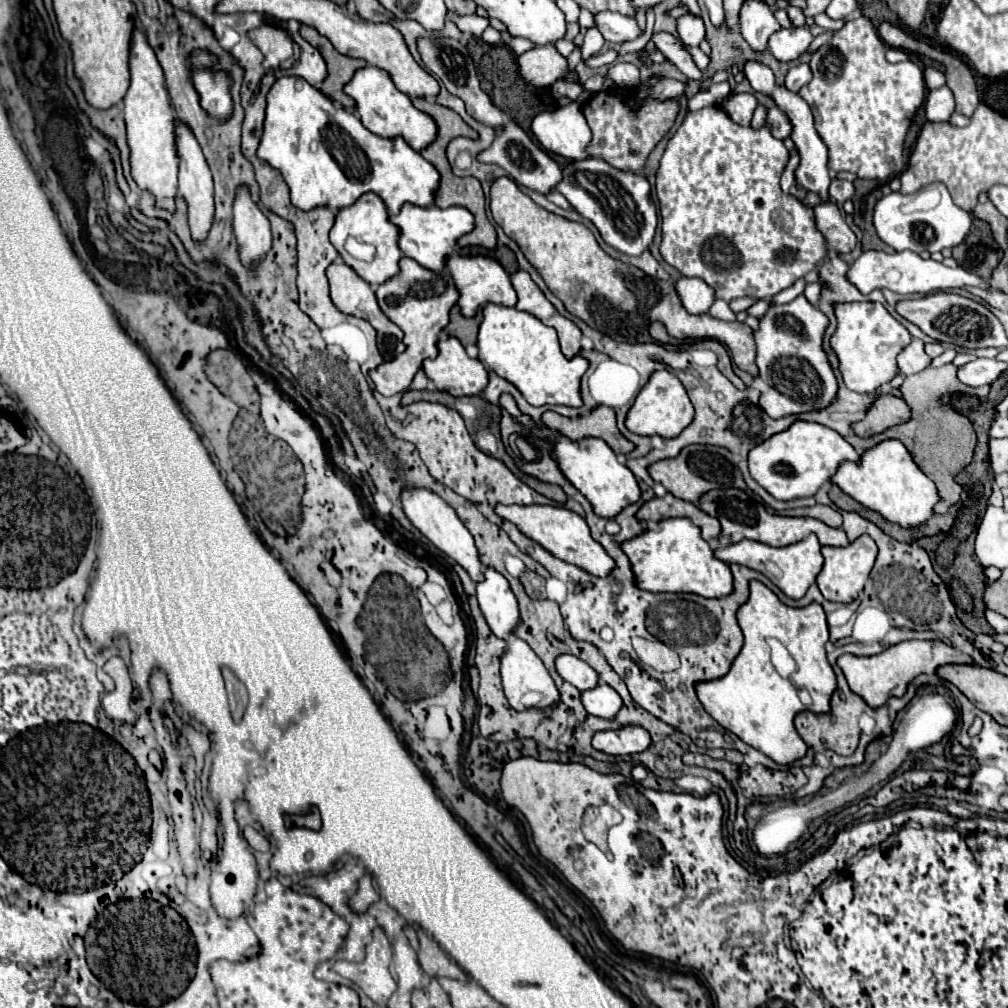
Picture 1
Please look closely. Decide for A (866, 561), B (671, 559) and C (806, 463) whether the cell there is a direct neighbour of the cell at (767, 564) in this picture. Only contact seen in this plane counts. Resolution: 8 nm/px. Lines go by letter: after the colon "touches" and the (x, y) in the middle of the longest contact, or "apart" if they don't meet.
A: touches (821, 566)
B: touches (719, 558)
C: apart

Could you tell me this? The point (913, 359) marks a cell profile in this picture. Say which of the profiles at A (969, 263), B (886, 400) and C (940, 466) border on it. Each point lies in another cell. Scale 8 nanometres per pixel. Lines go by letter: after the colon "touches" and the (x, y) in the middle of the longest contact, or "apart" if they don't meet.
A: apart
B: apart
C: touches (917, 372)

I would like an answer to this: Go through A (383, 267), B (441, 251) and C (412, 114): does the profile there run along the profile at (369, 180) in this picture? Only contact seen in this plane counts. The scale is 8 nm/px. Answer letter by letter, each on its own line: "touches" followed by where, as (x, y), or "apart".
A: touches (361, 195)
B: touches (413, 205)
C: touches (383, 136)

